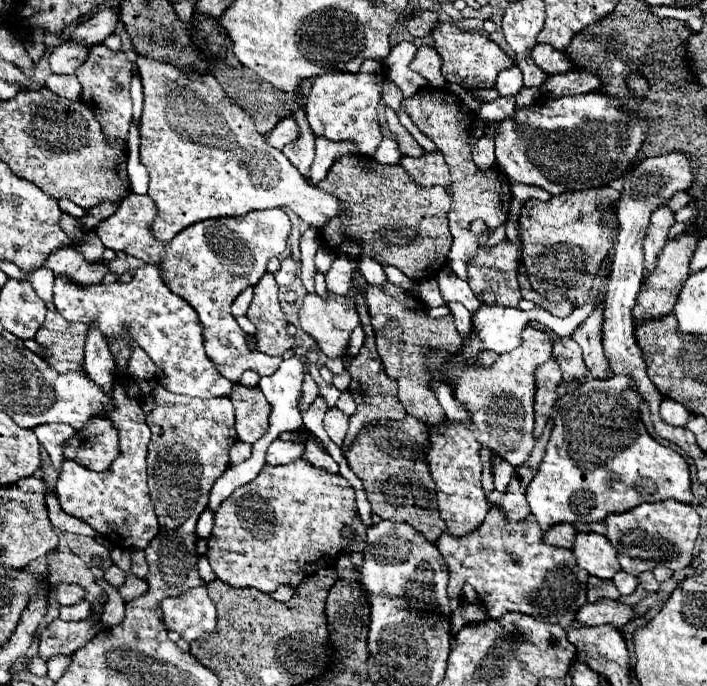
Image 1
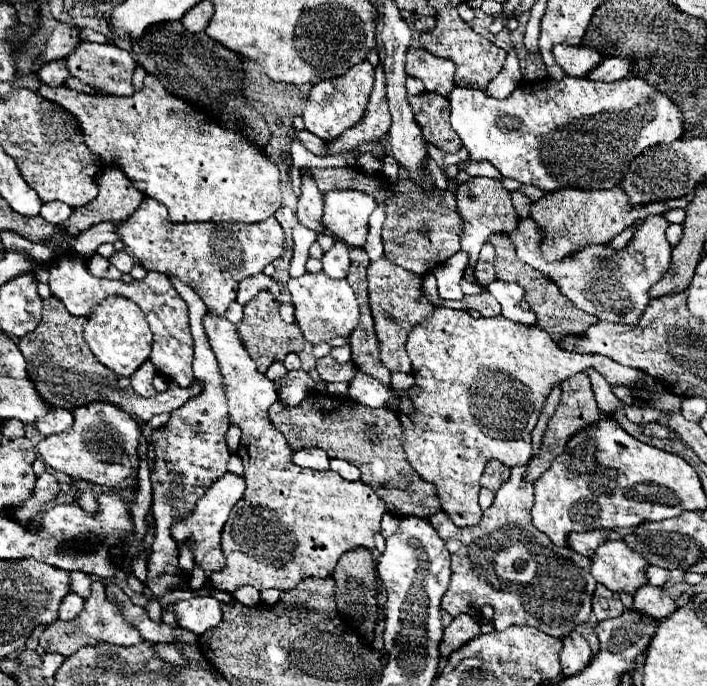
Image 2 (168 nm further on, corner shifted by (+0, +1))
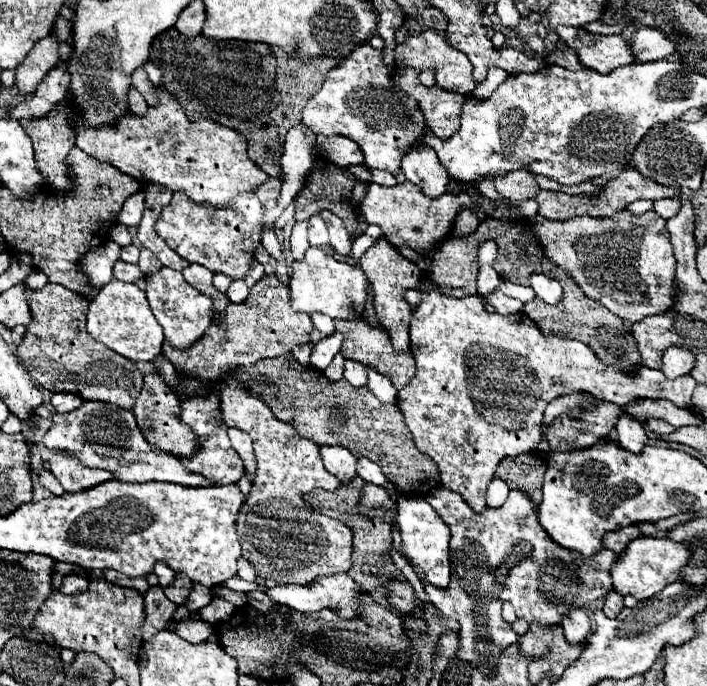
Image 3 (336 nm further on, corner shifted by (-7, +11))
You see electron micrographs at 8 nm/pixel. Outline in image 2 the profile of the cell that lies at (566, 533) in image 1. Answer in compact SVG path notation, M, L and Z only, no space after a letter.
M596 529L596 531L586 531L586 533L572 533L568 537L568 543L574 551L578 551L580 555L586 557L594 557L594 551L602 545L602 541L606 541L606 533Z

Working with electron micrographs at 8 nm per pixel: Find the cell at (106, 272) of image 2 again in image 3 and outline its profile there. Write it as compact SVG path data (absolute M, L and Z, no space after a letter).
M117 261L115 263L115 267L113 267L113 275L117 277L117 279L121 279L121 281L129 281L129 283L133 283L135 279L139 279L139 277L143 277L143 273L141 273L141 269L137 267L137 265L131 265L131 263L125 263L125 261Z

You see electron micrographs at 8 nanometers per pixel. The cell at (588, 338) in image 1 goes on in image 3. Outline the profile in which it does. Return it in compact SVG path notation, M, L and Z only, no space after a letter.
M621 409L621 413L619 413L615 433L617 433L619 445L625 445L625 449L629 449L633 453L641 451L641 445L647 443L643 425L639 421L635 421L629 413L625 413L625 409Z

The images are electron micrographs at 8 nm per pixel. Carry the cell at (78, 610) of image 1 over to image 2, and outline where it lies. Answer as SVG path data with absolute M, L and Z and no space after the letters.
M70 593L70 595L66 595L66 599L62 599L62 603L58 607L58 619L66 619L68 621L68 619L78 617L82 607L84 607L84 599L78 597L76 593Z

